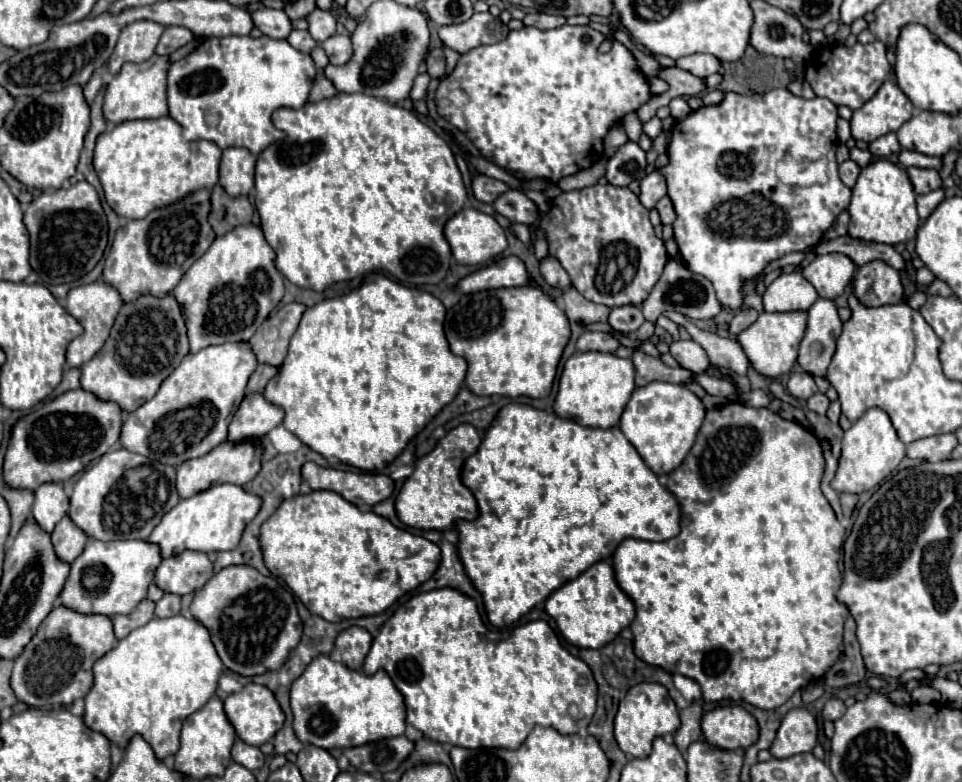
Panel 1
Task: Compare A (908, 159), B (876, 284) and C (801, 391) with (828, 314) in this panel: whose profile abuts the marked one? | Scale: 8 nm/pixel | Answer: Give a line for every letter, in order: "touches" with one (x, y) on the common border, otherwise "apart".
A: apart
B: apart
C: touches (807, 372)

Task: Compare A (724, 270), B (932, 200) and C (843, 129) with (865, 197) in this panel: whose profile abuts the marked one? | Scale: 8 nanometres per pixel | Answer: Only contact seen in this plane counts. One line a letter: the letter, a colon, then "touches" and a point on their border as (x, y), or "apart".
A: touches (850, 197)
B: touches (916, 209)
C: apart

